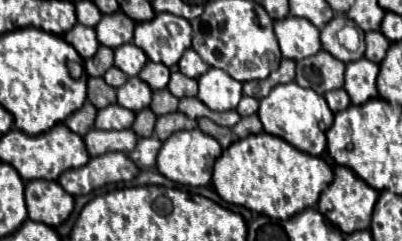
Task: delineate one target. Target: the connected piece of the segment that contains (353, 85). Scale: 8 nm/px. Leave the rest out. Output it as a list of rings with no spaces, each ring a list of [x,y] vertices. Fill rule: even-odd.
[[[365,57],[347,63],[343,89],[349,93],[353,105],[361,105],[363,101],[375,99],[379,95],[377,83],[375,83],[377,73],[379,73],[379,65]]]

